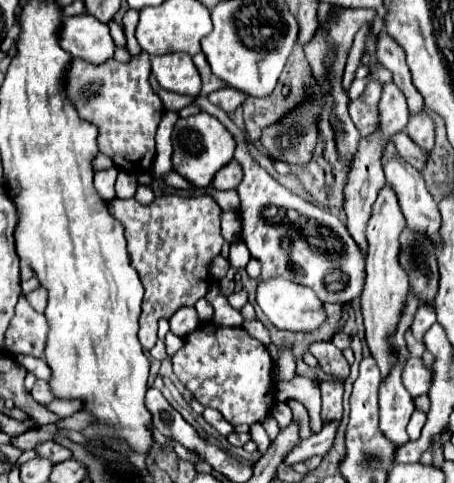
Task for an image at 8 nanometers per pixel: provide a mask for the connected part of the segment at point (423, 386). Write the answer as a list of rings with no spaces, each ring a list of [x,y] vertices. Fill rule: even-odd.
[[[408,358],[404,366],[404,388],[408,388],[412,396],[426,394],[430,388],[430,378],[432,370],[426,368],[420,358]]]

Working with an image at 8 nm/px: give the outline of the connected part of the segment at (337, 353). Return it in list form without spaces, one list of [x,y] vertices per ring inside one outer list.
[[[314,342],[314,344],[310,344],[308,352],[312,356],[316,356],[316,360],[320,362],[320,368],[326,374],[334,374],[334,376],[342,376],[342,378],[348,376],[350,364],[346,362],[342,350],[338,350],[332,342]]]

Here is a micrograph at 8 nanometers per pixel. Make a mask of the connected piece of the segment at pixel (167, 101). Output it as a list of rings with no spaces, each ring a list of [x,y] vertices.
[[[150,78],[150,84],[152,84],[152,88],[158,92],[158,96],[162,98],[162,102],[164,102],[166,110],[172,110],[172,112],[180,112],[182,108],[186,108],[186,106],[194,104],[194,100],[198,98],[198,96],[180,96],[180,94],[168,94],[168,92],[164,92],[164,90],[160,90],[160,88],[158,88],[158,84],[156,84],[156,80],[154,80],[154,78]]]

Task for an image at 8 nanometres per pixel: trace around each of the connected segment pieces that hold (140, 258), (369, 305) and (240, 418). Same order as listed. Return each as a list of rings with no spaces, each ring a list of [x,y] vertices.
[[[210,194],[204,196],[158,196],[150,204],[140,204],[136,198],[128,200],[110,200],[108,210],[112,216],[124,226],[124,236],[128,242],[128,256],[132,268],[140,274],[144,284],[144,302],[142,302],[142,316],[140,316],[140,344],[144,352],[150,352],[156,344],[156,330],[160,318],[170,318],[182,306],[194,306],[200,298],[206,296],[210,288],[210,264],[216,256],[220,256],[224,238],[220,232],[220,214],[222,208]]]
[[[384,186],[378,194],[378,200],[372,206],[372,216],[366,224],[366,242],[368,242],[366,274],[368,276],[366,276],[364,292],[360,296],[366,342],[368,342],[372,358],[376,360],[380,368],[382,380],[392,370],[392,364],[396,364],[394,360],[396,350],[392,348],[392,344],[388,344],[388,340],[392,340],[392,332],[396,332],[396,324],[400,322],[400,308],[404,308],[404,296],[408,296],[408,278],[398,264],[398,250],[400,250],[398,236],[404,226],[406,226],[406,220],[400,212],[396,194],[392,192],[390,186]]]
[[[200,324],[200,328],[184,338],[184,348],[172,356],[174,374],[194,394],[202,406],[218,410],[232,426],[256,424],[264,418],[268,394],[276,392],[272,380],[272,356],[266,346],[248,336],[244,328],[222,328],[216,324]]]

